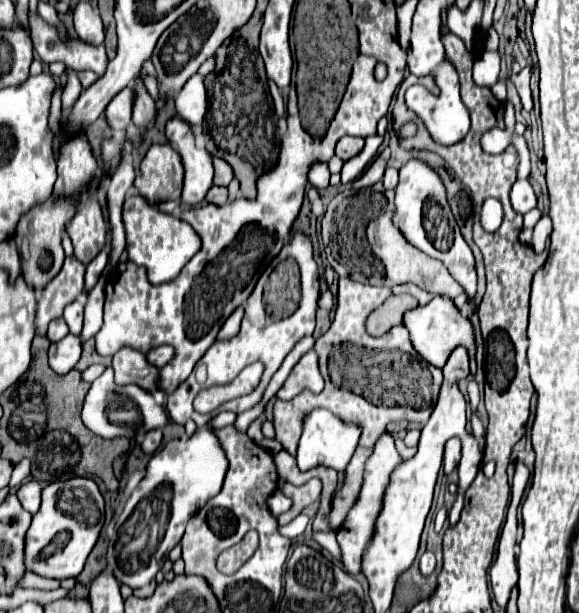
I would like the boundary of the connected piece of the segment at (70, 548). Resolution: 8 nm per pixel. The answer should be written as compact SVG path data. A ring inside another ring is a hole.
M57 481L57 483L49 483L42 490L40 509L33 515L31 527L29 527L27 537L25 537L25 565L27 565L27 569L41 575L41 577L51 577L51 579L77 577L83 571L85 561L87 561L91 549L95 547L105 521L104 497L103 505L97 503L97 497L89 499L89 503L87 503L89 523L77 521L73 515L63 513L57 507L57 501L59 501L59 495L61 495L63 487L65 487L65 483ZM47 549L53 551L53 553L47 553Z

